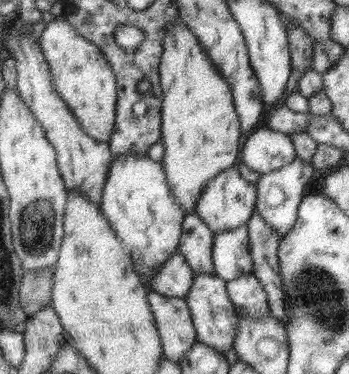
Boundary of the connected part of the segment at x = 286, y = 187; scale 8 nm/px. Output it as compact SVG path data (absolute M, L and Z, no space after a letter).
M296 157L288 165L280 167L277 171L260 175L255 183L256 211L268 225L278 231L280 238L292 229L292 225L298 217L299 204L304 198L304 188L306 188L306 184L310 183L310 178L314 175L315 170L311 162Z

